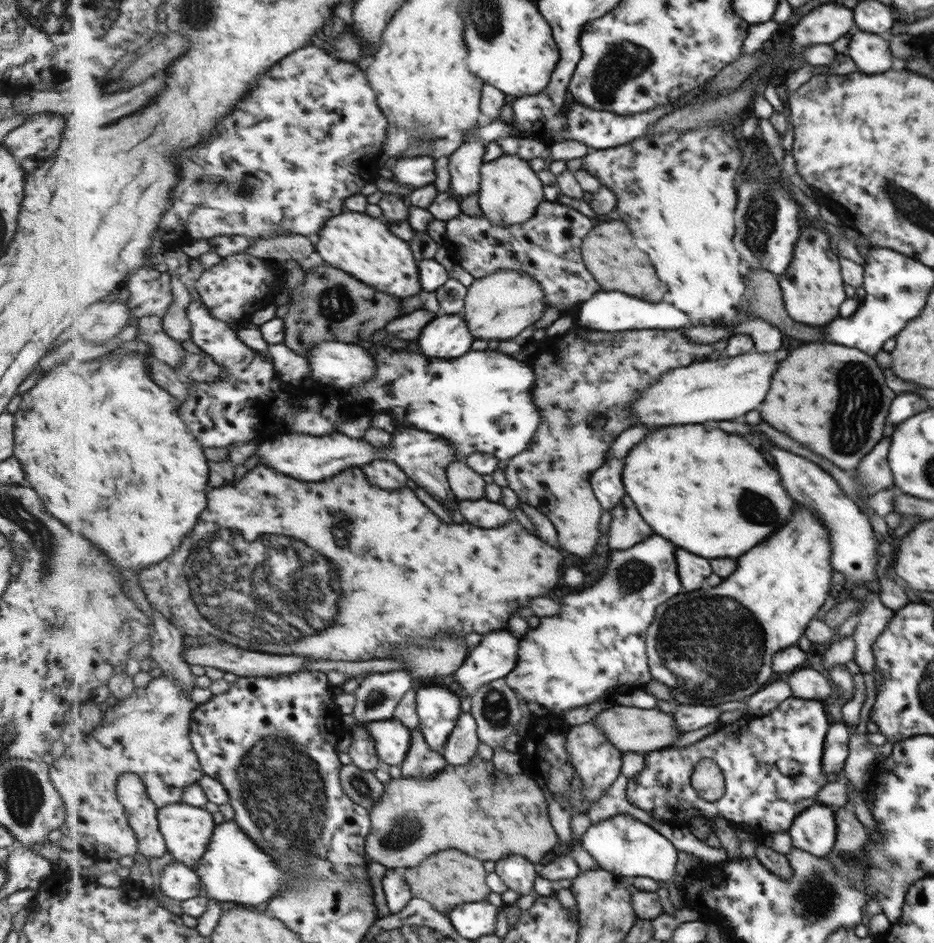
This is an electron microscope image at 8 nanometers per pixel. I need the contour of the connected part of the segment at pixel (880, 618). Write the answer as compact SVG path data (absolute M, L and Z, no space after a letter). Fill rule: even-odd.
M875 588L865 598L864 606L865 608L856 618L855 630L851 635L855 643L852 659L859 666L861 673L872 674L874 664L872 644L884 628L890 626L894 611L881 605Z

